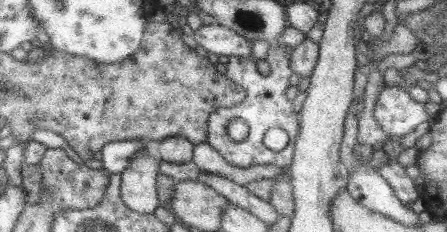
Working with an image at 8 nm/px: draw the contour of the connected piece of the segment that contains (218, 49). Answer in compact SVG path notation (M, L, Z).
M212 22L211 25L202 25L193 34L197 44L202 46L208 53L218 56L239 56L246 58L252 54L252 42L240 33L230 30L227 26Z

